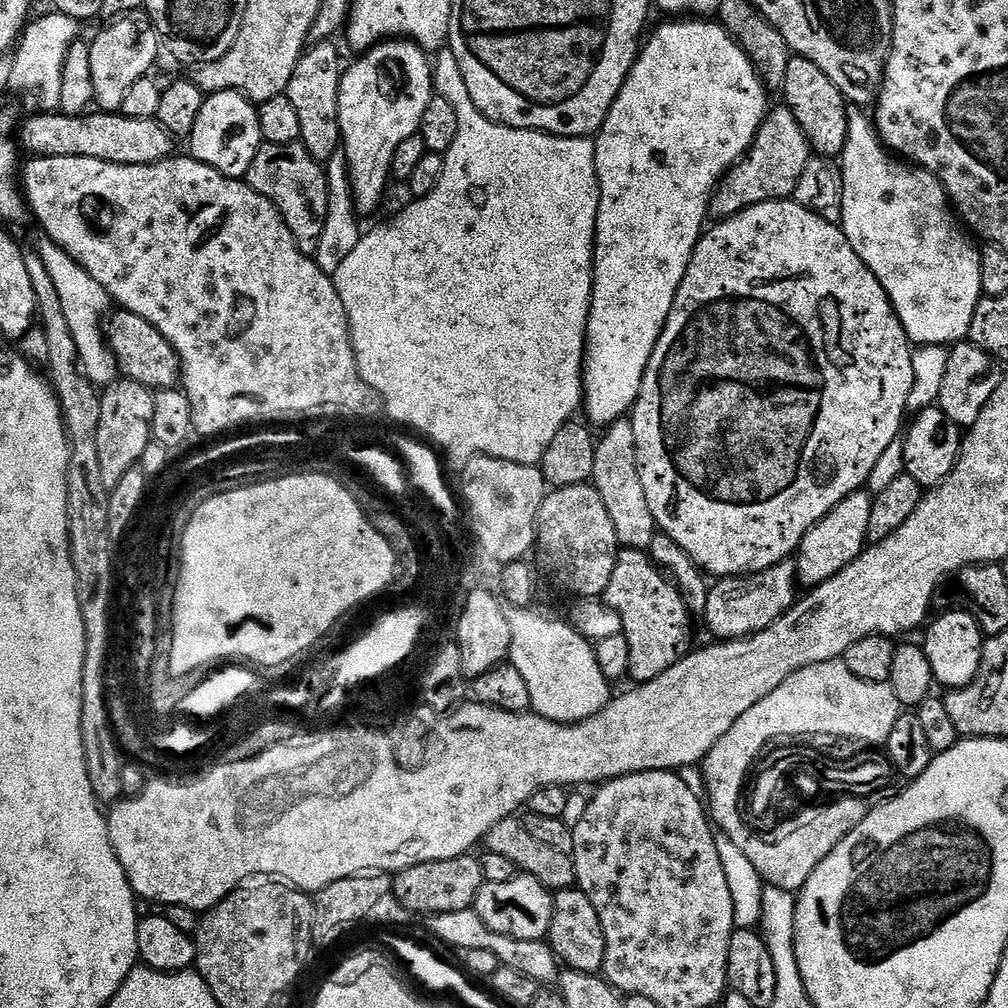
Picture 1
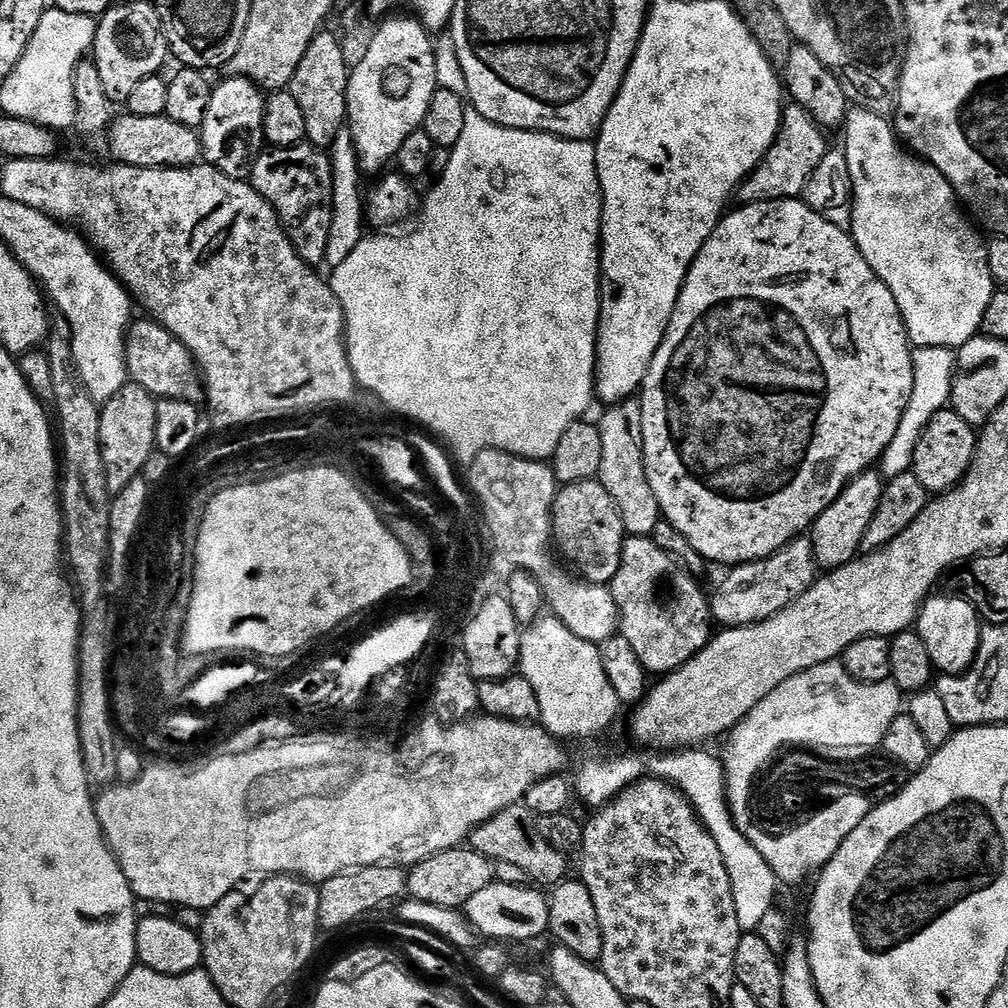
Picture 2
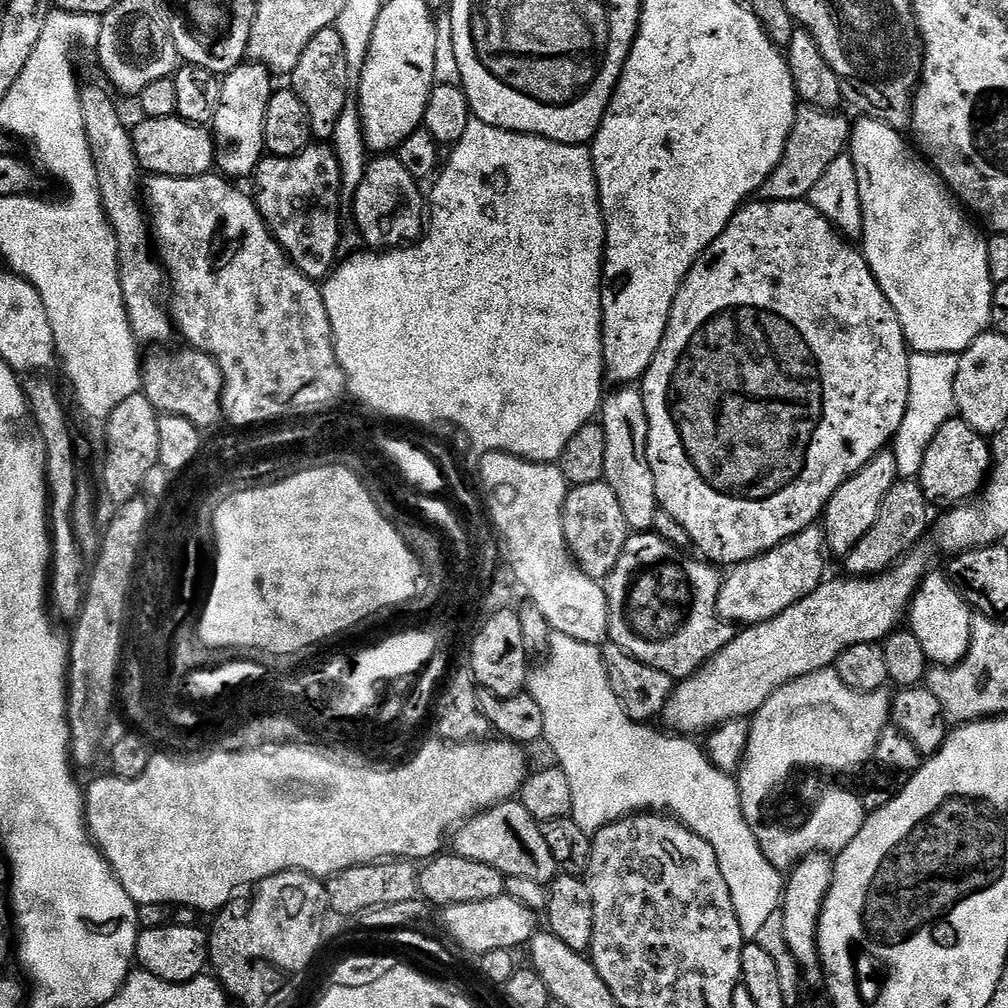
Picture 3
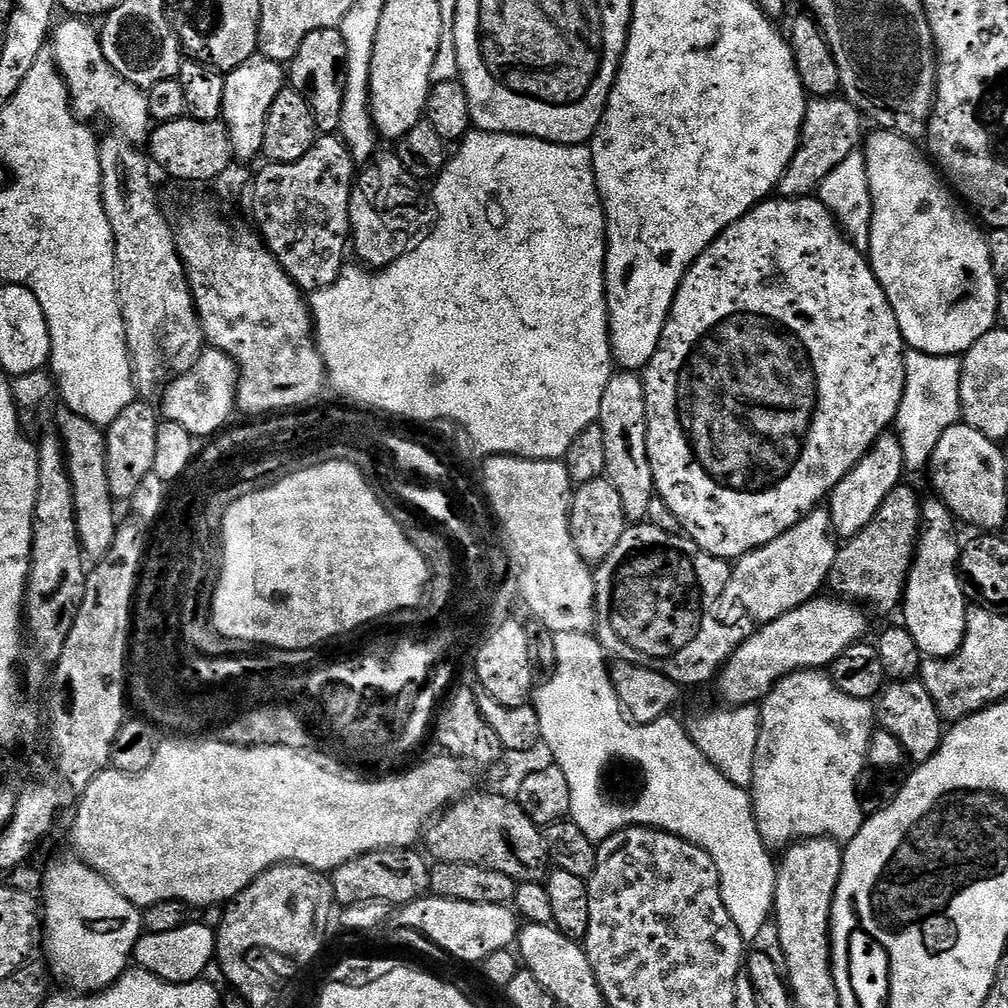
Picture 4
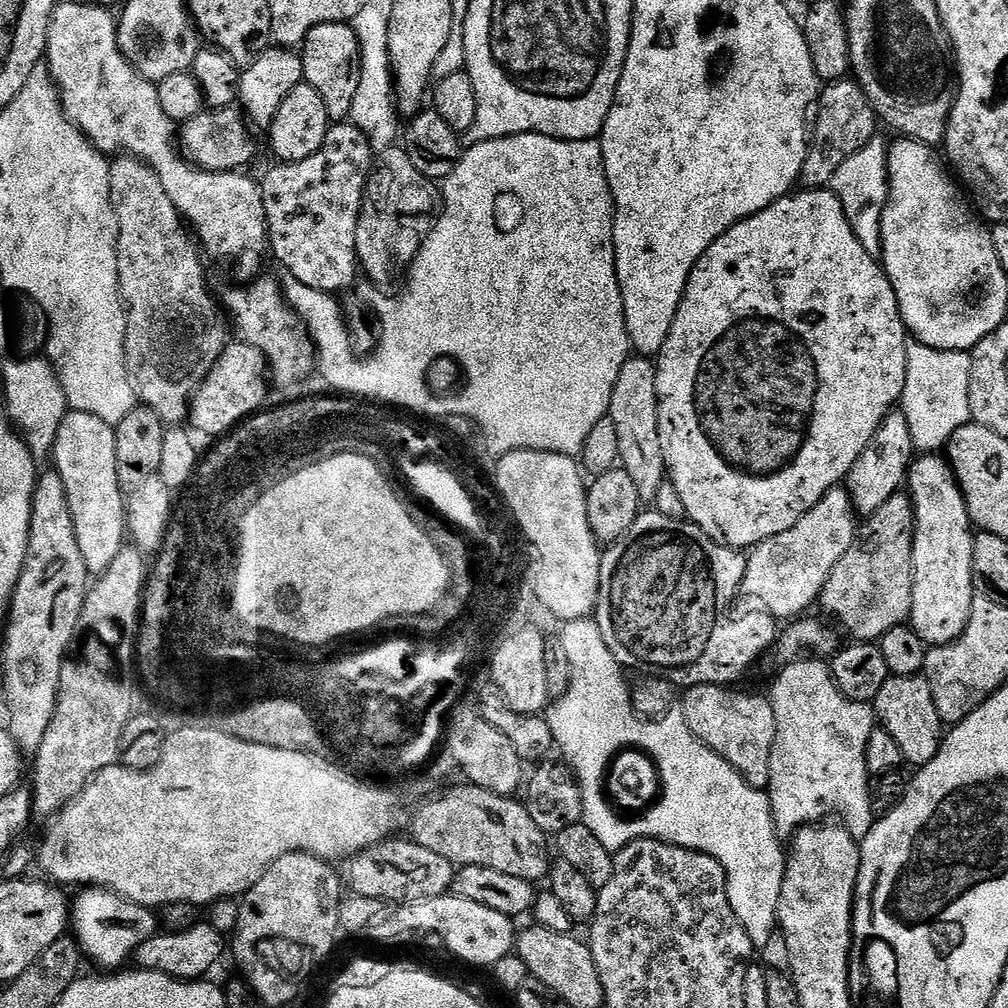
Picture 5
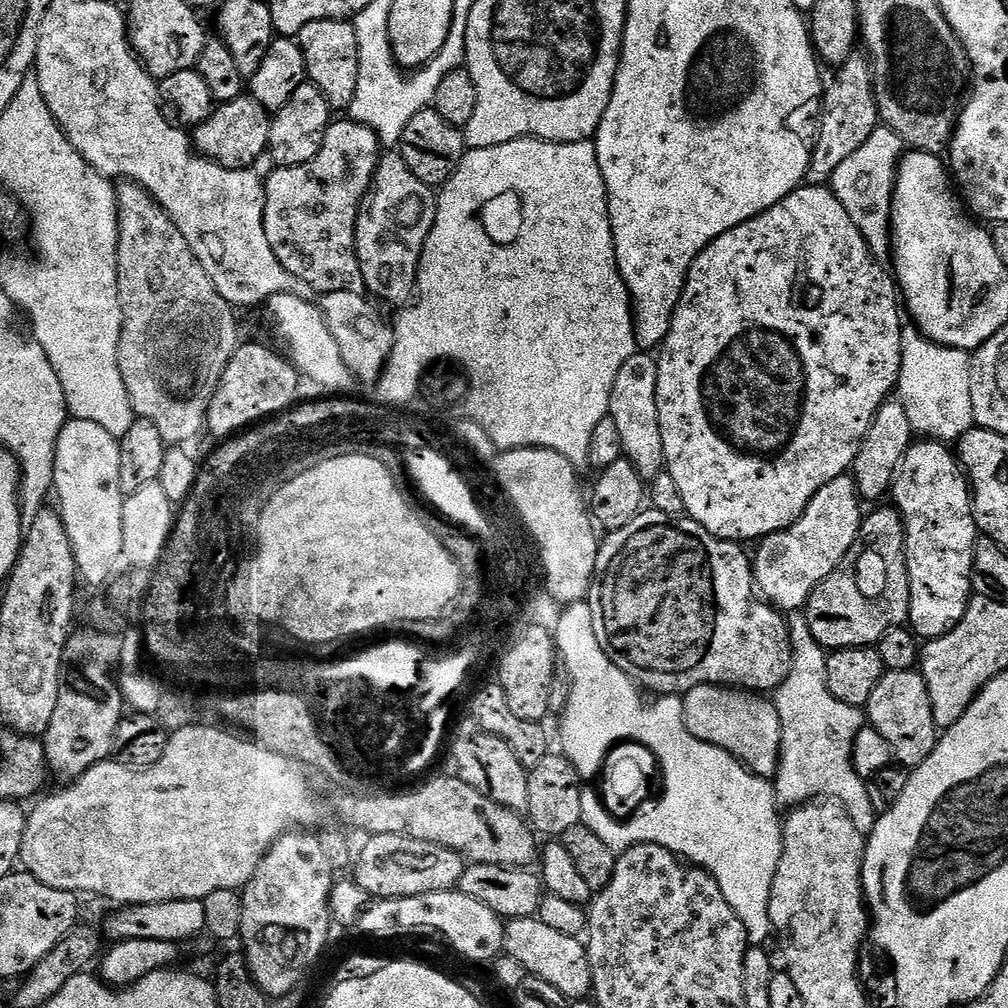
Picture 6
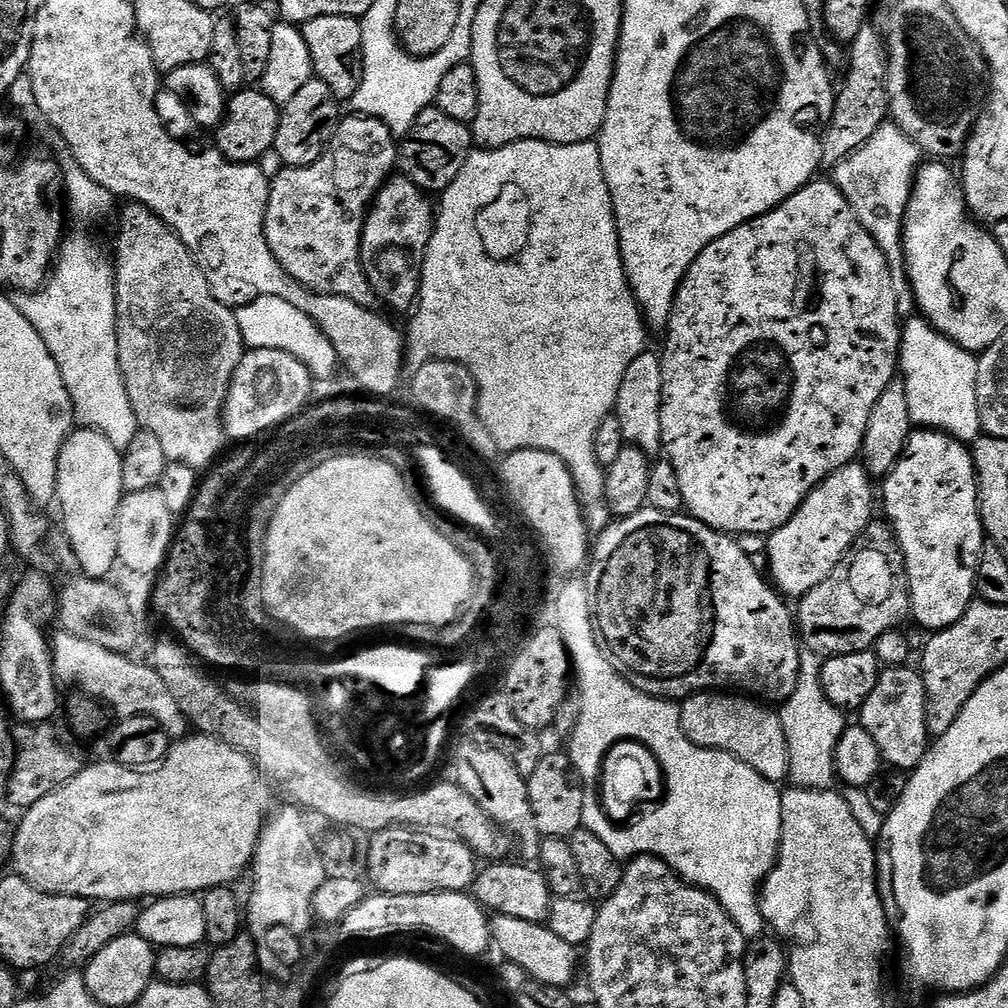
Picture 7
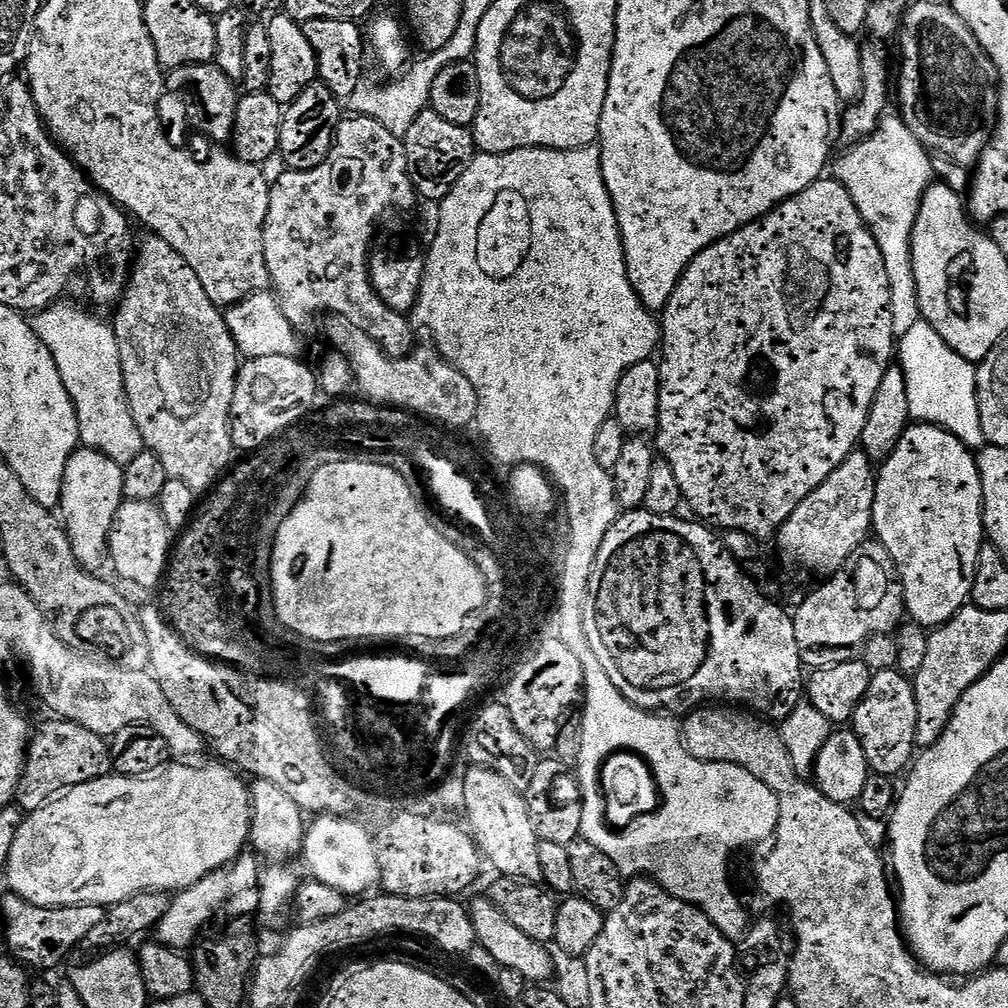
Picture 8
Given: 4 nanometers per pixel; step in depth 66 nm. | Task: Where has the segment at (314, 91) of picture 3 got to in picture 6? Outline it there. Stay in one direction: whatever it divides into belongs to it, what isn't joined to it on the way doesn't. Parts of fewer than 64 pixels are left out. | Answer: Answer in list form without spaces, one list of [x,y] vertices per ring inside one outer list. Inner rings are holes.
[[[351,19],[319,20],[302,26],[298,37],[300,49],[304,52],[304,70],[307,79],[322,94],[333,110],[348,110],[354,100],[358,83],[358,41],[355,37],[355,26]]]

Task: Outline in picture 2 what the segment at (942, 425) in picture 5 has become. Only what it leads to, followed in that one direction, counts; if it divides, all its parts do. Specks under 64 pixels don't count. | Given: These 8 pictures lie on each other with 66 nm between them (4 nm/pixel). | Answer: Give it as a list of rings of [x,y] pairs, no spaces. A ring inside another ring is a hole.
[[[916,348],[912,353],[912,369],[914,390],[910,394],[910,402],[902,414],[902,422],[898,422],[898,430],[894,430],[894,438],[890,438],[890,446],[886,446],[878,461],[878,471],[885,481],[912,471],[914,446],[922,430],[926,430],[934,414],[949,407],[952,399],[952,375],[956,373],[956,352],[950,348]]]

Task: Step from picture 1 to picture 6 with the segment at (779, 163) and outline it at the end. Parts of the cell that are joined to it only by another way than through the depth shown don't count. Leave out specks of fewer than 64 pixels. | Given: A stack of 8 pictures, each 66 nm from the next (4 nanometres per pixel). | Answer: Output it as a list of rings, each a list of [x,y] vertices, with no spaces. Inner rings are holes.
[[[854,54],[846,63],[839,65],[838,72],[840,77],[829,88],[827,85],[819,105],[820,129],[816,132],[816,145],[813,143],[810,148],[812,157],[806,177],[807,183],[812,186],[827,185],[834,170],[838,170],[838,166],[842,166],[842,162],[846,162],[846,158],[850,158],[850,154],[854,154],[854,150],[858,150],[858,146],[862,146],[862,142],[866,142],[881,123],[872,89],[872,65],[867,59]]]

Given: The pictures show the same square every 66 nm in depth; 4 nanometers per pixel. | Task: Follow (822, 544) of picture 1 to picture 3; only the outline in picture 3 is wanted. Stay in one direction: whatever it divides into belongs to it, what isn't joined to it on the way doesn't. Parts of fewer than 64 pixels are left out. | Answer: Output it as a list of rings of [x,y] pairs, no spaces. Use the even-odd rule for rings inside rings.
[[[885,450],[878,453],[862,470],[855,472],[842,486],[838,486],[822,513],[826,548],[831,555],[833,552],[837,558],[843,558],[850,550],[854,550],[854,546],[858,546],[858,542],[862,542],[866,530],[870,530],[878,518],[882,498],[890,494],[890,486],[894,486],[897,479],[894,454]]]

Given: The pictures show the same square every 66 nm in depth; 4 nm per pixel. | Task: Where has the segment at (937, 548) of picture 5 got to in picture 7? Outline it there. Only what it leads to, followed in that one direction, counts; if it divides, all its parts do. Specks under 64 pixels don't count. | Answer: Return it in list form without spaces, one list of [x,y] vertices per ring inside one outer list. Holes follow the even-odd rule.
[[[916,430],[908,437],[904,453],[900,456],[900,461],[892,468],[887,476],[883,477],[884,484],[884,512],[887,523],[893,532],[896,533],[896,539],[900,542],[900,551],[904,554],[904,569],[908,572],[908,599],[910,601],[910,616],[914,621],[917,620],[924,628],[929,628],[929,633],[935,634],[954,626],[966,614],[966,610],[974,602],[977,595],[976,590],[976,569],[980,563],[980,558],[984,554],[986,547],[986,533],[984,530],[984,520],[980,517],[980,485],[976,478],[976,463],[972,460],[972,453],[967,443],[955,440],[946,432],[937,432],[935,430]]]

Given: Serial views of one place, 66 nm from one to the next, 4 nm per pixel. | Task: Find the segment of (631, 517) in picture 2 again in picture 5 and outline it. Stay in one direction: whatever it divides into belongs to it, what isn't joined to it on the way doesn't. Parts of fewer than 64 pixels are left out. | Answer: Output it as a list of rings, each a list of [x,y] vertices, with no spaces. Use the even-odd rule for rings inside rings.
[[[636,354],[622,366],[618,382],[614,382],[607,419],[614,422],[614,431],[618,436],[619,463],[638,488],[641,501],[654,499],[659,494],[660,487],[665,487],[666,473],[658,438],[656,365],[651,359]]]

